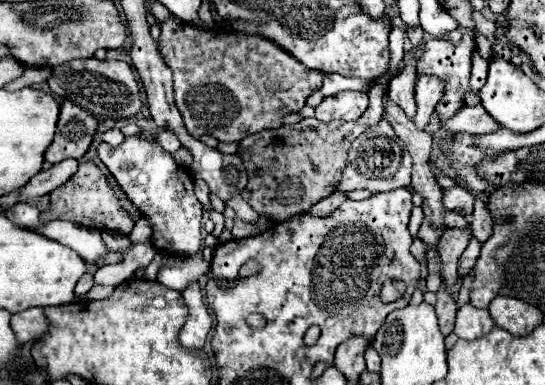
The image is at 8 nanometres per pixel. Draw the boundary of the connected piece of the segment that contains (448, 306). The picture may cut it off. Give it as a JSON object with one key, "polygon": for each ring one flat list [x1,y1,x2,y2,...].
{"polygon":[[442,283,440,291,436,293,438,301,436,301,436,315,438,315,438,325,444,337,448,337,454,331,454,315,456,315,456,301,452,295,448,295,446,291,446,283]]}

